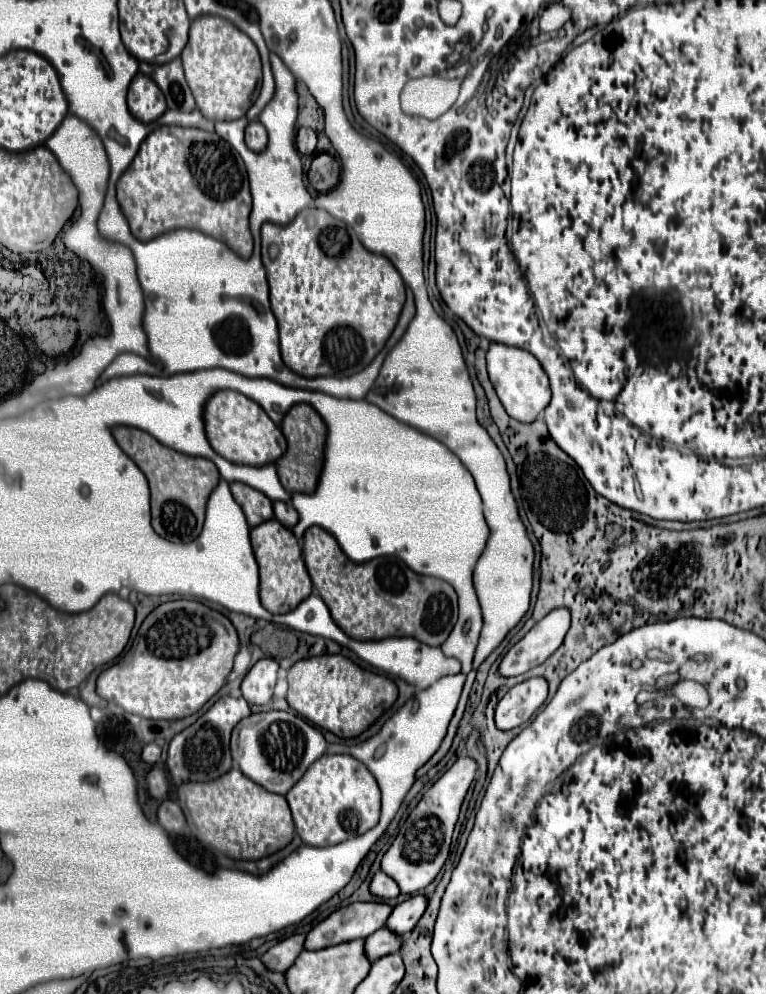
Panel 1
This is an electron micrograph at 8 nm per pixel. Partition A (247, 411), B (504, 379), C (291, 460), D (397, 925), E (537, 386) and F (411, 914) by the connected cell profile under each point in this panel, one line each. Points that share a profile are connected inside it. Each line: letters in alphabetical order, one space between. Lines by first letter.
A
B E
C
D F

